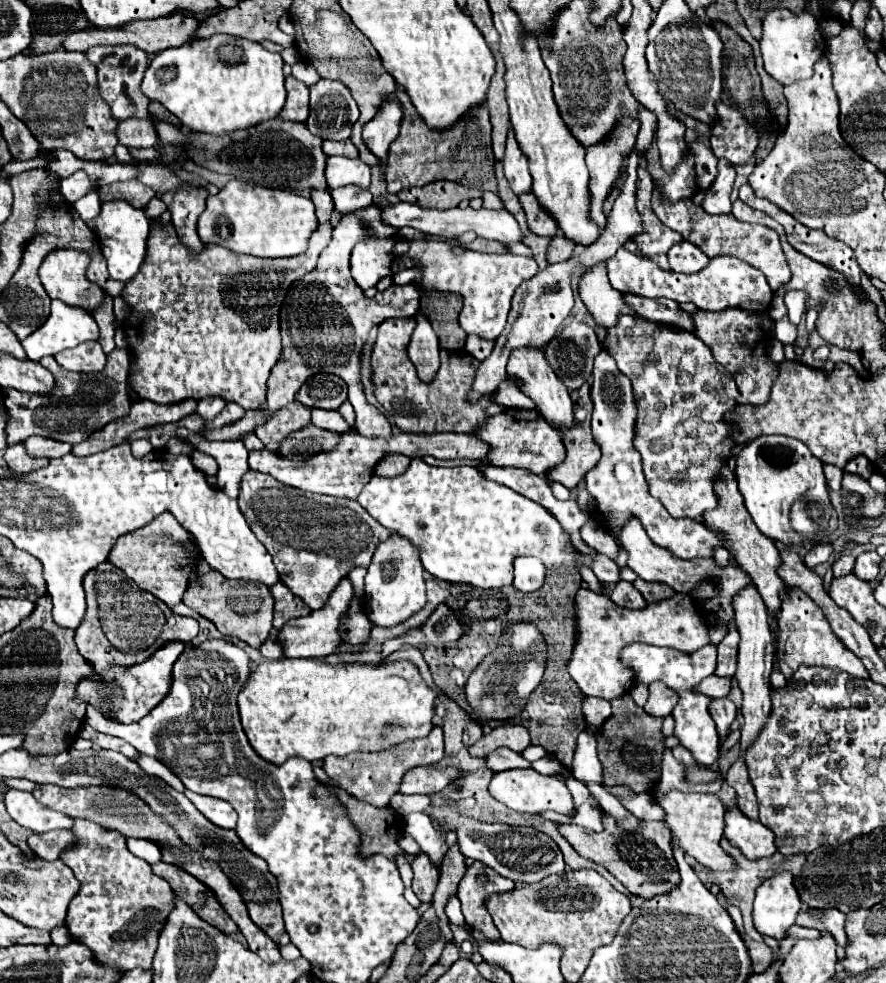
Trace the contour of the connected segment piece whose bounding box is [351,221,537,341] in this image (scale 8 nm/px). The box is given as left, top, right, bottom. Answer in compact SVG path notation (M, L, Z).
M361 221L365 227L365 241L357 243L351 251L351 277L357 287L371 289L383 277L391 277L403 269L423 269L417 285L421 291L431 297L433 293L453 293L465 299L465 313L459 315L459 325L467 333L475 333L483 339L497 339L507 323L507 313L511 307L511 297L515 287L525 279L531 279L537 273L537 263L533 257L519 257L511 253L487 255L487 253L453 253L447 243L429 243L429 241L405 241L397 235L375 239L371 227Z

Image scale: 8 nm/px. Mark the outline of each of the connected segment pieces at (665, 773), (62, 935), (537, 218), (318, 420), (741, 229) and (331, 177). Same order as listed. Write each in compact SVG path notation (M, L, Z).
M665 749L661 759L661 783L657 787L659 795L671 789L689 791L689 793L717 793L721 789L722 776L710 784L693 785L685 781L685 765L674 758L671 749Z
M65 925L53 929L53 931L51 931L51 939L53 939L53 943L55 943L57 947L65 947L67 943L71 943L71 935L69 935L69 931L67 931Z
M533 193L521 195L519 201L523 205L531 233L541 235L541 237L555 237L557 235L557 227L553 227L553 219L549 219L549 215L545 215L545 211L541 211L541 207L537 207L537 199L533 199Z
M313 409L313 425L333 433L345 433L351 429L351 425L339 415L339 411L325 411L325 409Z
M657 187L653 191L653 211L661 219L661 223L681 233L685 241L697 245L707 257L733 255L761 269L773 291L777 291L781 285L785 285L791 279L791 271L787 267L781 243L779 243L779 235L765 225L741 223L731 213L729 215L705 215L705 211L701 211L699 205L693 205L687 199L685 203L657 203Z
M329 157L325 167L325 179L327 187L343 187L343 185L359 185L369 187L369 167L361 159L349 159L349 157Z

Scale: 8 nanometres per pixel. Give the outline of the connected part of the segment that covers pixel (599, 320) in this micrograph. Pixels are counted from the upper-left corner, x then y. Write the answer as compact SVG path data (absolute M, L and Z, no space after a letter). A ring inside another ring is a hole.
M605 261L583 269L579 279L579 297L593 315L595 323L605 331L615 327L621 315L637 315L635 309L625 303L623 295L611 287Z

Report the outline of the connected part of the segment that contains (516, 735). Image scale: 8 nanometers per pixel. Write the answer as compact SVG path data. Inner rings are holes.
M503 725L485 733L477 743L469 747L469 753L473 757L485 757L493 749L499 749L499 747L507 747L515 753L521 753L529 745L531 745L529 731L523 725Z

